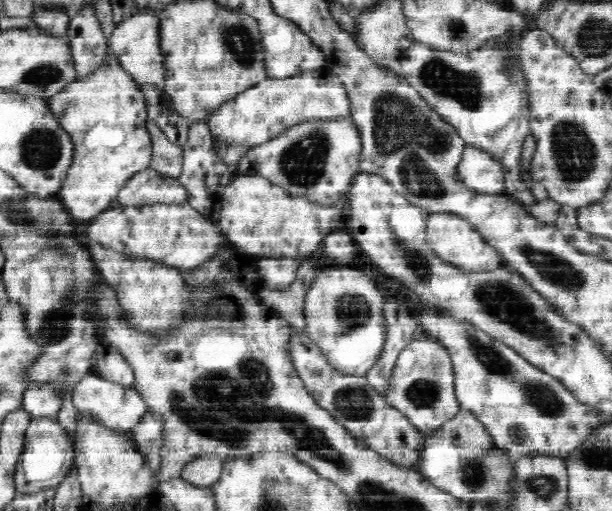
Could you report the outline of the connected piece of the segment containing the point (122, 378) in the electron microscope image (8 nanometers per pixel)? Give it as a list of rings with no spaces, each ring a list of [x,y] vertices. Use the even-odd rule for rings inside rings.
[[[98,343],[91,360],[91,372],[104,377],[109,382],[116,382],[128,388],[135,382],[132,366],[119,350],[106,343]]]

